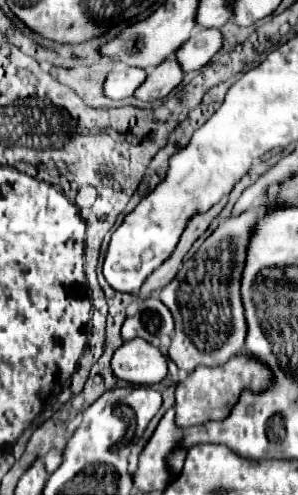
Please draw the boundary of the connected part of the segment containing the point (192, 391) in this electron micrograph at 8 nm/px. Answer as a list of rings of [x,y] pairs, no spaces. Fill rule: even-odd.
[[[239,353],[235,357],[231,357],[225,365],[219,367],[199,367],[193,373],[189,373],[175,391],[175,423],[177,427],[193,427],[193,425],[201,425],[205,421],[211,419],[223,419],[227,417],[227,413],[231,411],[231,407],[235,405],[235,401],[239,399],[239,393],[243,389],[253,389],[253,391],[263,391],[267,389],[267,385],[271,385],[271,375],[269,369],[261,363],[251,359],[247,353]]]

